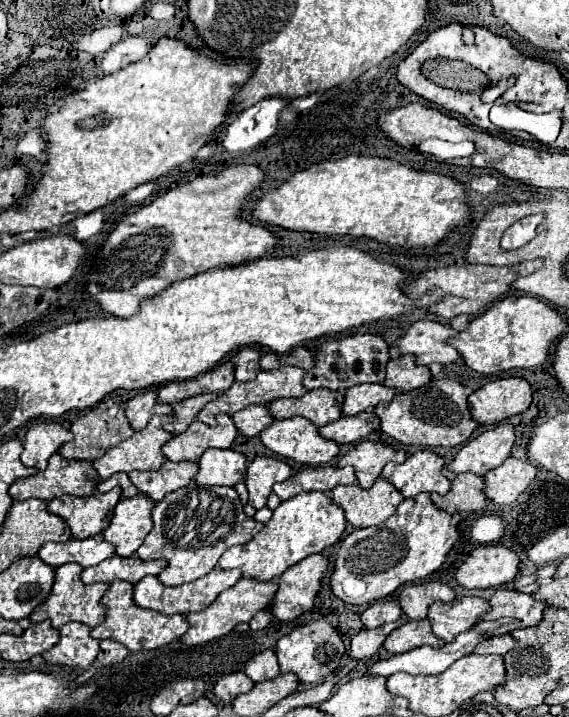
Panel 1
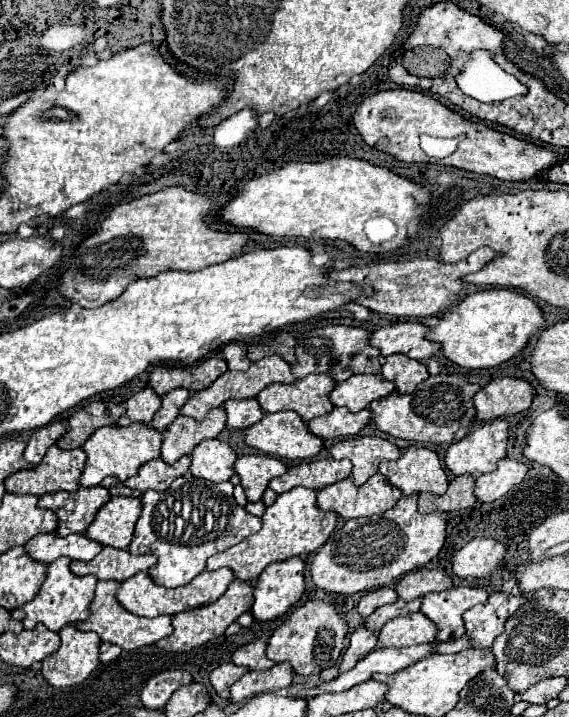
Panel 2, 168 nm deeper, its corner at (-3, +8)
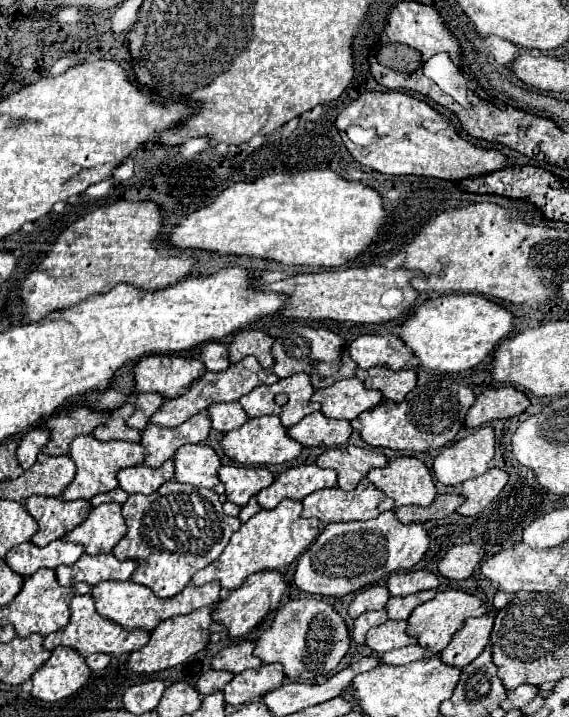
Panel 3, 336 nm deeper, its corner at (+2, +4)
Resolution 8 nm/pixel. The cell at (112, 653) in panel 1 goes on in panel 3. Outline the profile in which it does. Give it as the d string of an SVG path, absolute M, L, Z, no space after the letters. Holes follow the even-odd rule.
M91 654L91 656L87 656L85 660L87 660L87 666L89 666L91 670L103 670L103 668L109 664L111 656L109 656L109 654Z

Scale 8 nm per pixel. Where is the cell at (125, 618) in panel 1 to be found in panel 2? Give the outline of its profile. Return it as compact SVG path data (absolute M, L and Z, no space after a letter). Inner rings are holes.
M104 580L96 584L96 594L94 594L94 602L92 602L92 614L86 622L78 622L76 626L80 630L92 630L100 636L102 642L112 642L122 646L124 650L134 650L146 644L154 644L166 636L172 634L172 616L156 616L156 618L144 618L144 616L136 616L132 612L128 612L124 606L118 604L116 600L116 590L120 588L118 580Z

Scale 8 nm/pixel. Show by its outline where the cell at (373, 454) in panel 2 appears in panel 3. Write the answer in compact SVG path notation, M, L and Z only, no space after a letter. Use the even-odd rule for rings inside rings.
M329 448L317 458L319 468L331 468L337 472L337 486L341 490L353 490L361 478L367 476L371 468L383 468L387 458L375 448Z

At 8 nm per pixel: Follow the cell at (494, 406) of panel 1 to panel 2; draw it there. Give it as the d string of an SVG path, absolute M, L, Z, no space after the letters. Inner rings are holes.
M494 378L482 390L474 394L476 418L478 420L494 420L510 414L518 414L530 408L532 404L532 386L524 378Z

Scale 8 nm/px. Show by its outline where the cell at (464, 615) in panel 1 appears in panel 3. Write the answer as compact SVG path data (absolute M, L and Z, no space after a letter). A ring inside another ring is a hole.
M439 590L433 600L417 606L411 612L411 616L407 618L407 632L411 632L411 636L417 638L419 646L427 650L425 660L429 660L443 652L443 648L451 642L455 632L463 628L463 624L469 616L483 616L483 612L487 612L487 606L477 596L459 592L459 590L445 590L445 592Z

